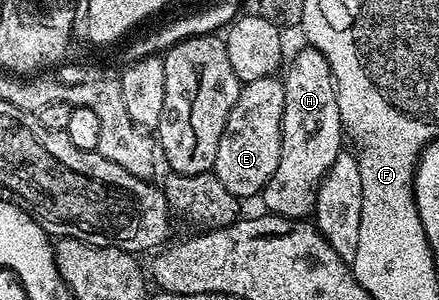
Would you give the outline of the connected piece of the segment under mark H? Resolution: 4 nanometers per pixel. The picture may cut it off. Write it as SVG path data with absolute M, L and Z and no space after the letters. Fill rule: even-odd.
M303 47L303 50L290 61L291 58L286 62L285 72L281 77L285 91L285 111L281 127L281 159L277 159L277 171L273 171L269 183L263 188L261 202L263 201L264 207L267 208L264 210L268 214L292 219L307 219L315 212L315 194L319 189L319 184L333 167L339 153L344 152L345 130L339 114L335 80L325 55L321 55L321 51L316 49Z

